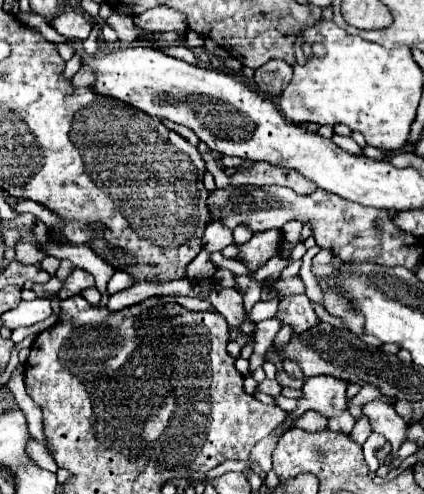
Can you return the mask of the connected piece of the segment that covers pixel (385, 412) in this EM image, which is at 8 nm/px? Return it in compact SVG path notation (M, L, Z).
M372 400L364 406L362 412L364 416L370 418L372 430L382 434L392 444L392 452L396 452L406 442L408 424L396 414L392 404L386 404L382 400Z

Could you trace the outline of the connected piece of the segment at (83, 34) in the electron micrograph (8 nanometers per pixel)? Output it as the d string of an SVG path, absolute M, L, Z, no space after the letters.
M64 12L60 16L56 16L50 26L58 32L58 34L64 34L64 36L70 36L70 38L76 38L76 40L86 40L92 26L90 22L78 14L78 12Z

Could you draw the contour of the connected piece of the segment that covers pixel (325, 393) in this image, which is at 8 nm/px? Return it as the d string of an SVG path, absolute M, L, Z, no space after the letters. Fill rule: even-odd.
M312 376L306 380L302 392L304 396L298 398L298 408L288 412L288 420L296 420L306 410L316 410L328 418L328 428L332 432L350 434L356 420L350 416L346 406L346 388L340 380L330 380L330 376Z

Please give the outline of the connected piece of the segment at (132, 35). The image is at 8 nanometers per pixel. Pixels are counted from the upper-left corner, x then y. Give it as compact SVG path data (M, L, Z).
M113 13L108 20L106 20L106 24L112 26L116 32L118 32L118 38L122 40L122 42L136 42L138 38L142 38L142 36L146 36L146 34L150 34L150 32L146 32L146 30L140 30L140 28L136 28L134 26L134 22L132 22L132 16L122 16L122 14Z

